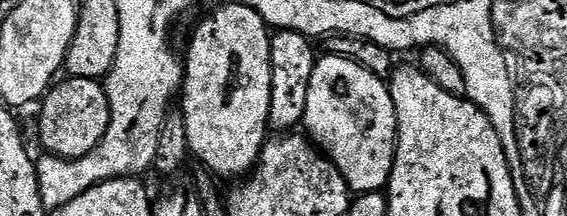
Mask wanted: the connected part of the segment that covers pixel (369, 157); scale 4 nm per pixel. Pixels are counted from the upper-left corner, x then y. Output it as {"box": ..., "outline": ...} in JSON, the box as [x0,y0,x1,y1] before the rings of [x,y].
{"box":[305,56,398,194],"outline":[[[325,56],[317,58],[312,71],[305,132],[344,175],[355,194],[385,190],[394,170],[394,150],[398,144],[398,120],[390,86],[349,57]]]}

